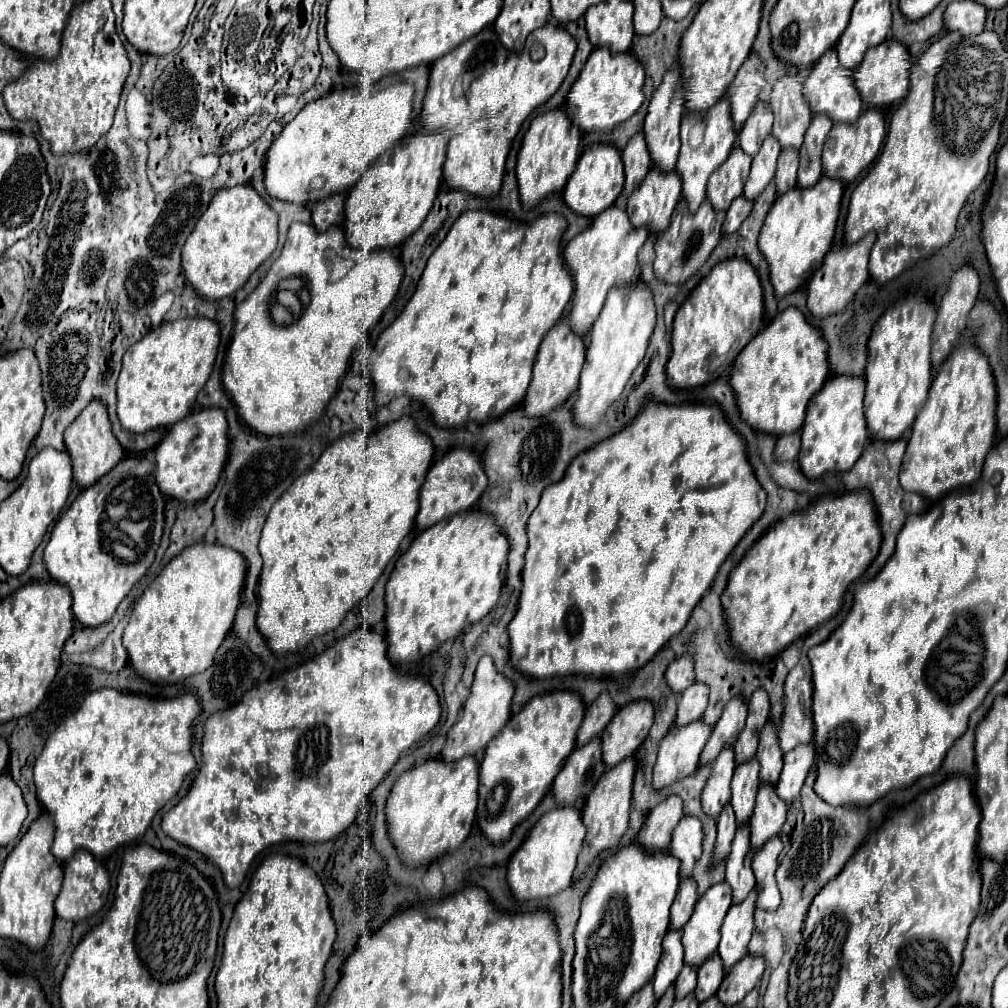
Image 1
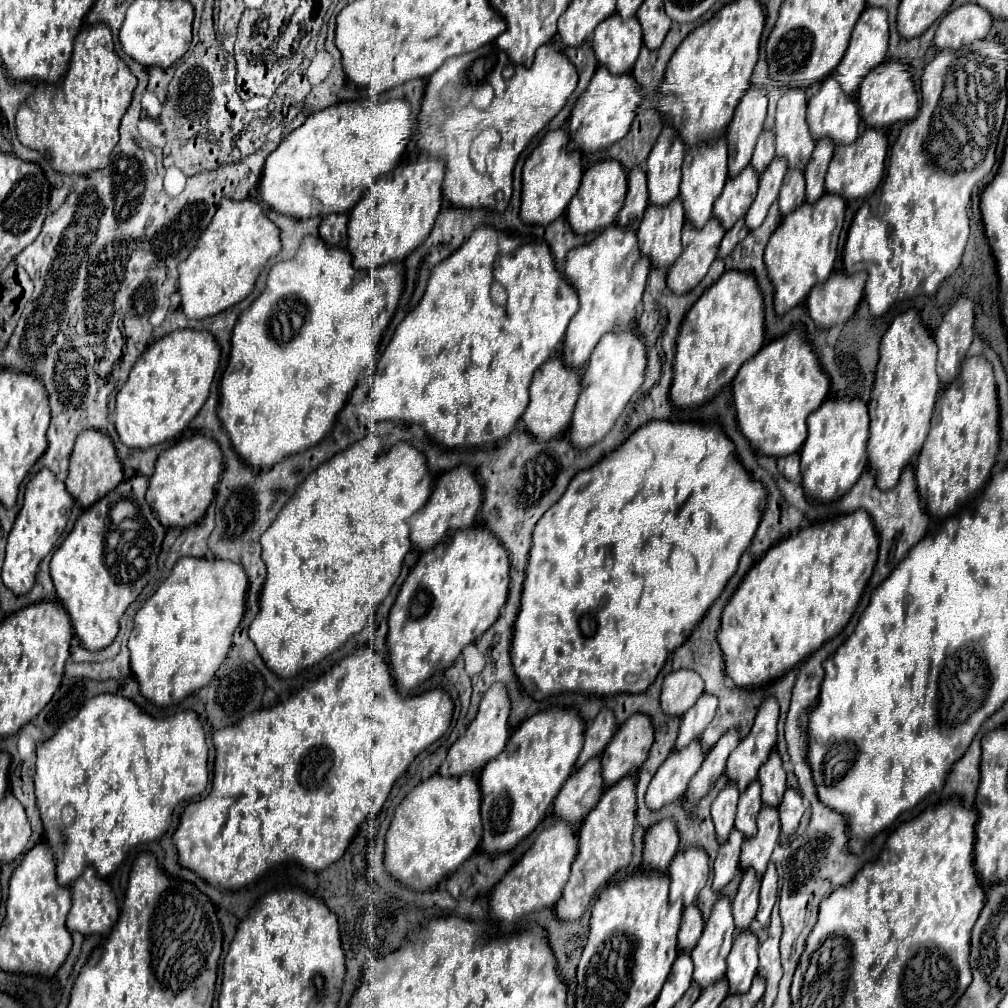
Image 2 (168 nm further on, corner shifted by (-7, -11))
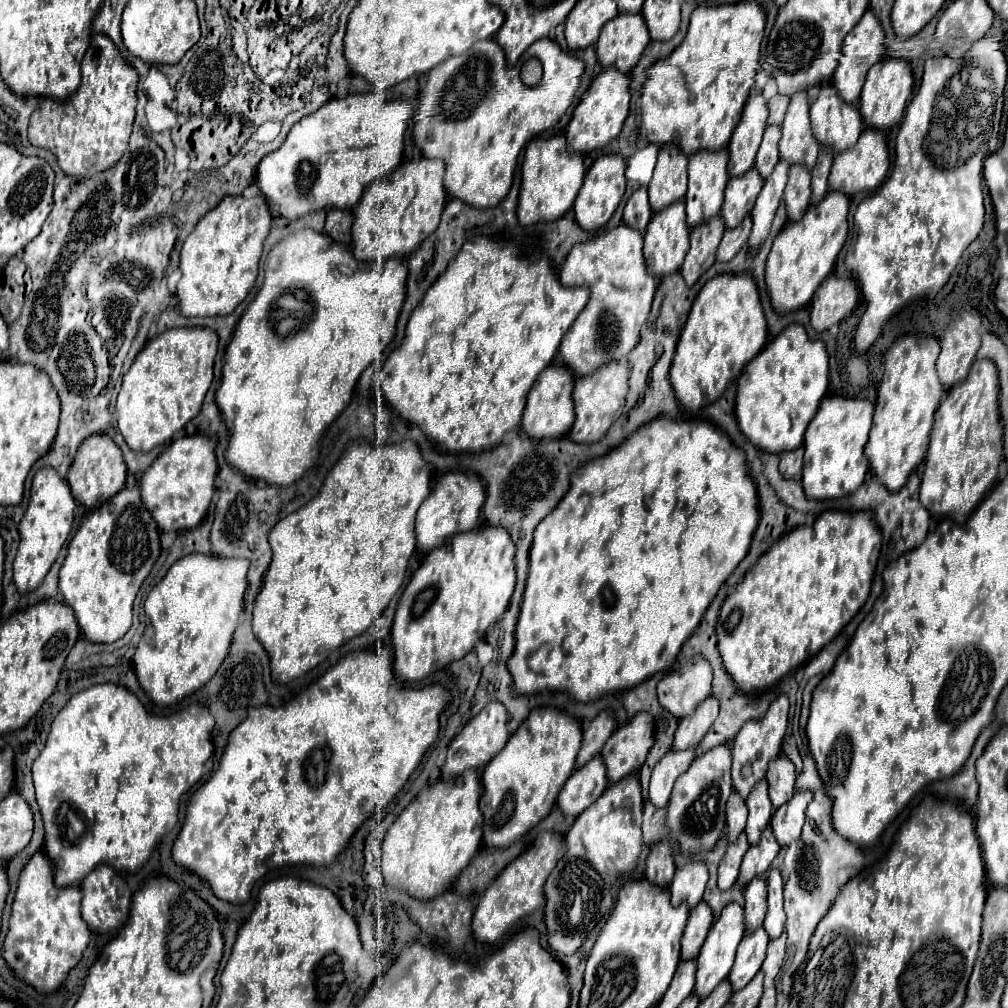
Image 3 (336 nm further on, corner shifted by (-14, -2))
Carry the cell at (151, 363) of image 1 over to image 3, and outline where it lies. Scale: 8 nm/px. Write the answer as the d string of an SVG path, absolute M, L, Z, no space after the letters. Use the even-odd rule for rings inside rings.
M183 327L183 329L169 329L155 339L147 341L141 353L135 357L131 369L123 375L121 391L117 397L117 417L119 417L119 431L125 437L127 445L133 451L151 451L155 445L169 443L171 437L185 427L187 421L199 415L205 393L213 381L213 365L217 355L219 335L209 327Z

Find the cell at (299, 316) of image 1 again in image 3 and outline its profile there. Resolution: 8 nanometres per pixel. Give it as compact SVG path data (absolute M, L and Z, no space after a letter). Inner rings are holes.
M301 229L281 239L269 251L263 287L237 323L225 355L223 381L217 391L217 405L229 413L233 407L235 413L227 461L239 473L287 487L313 465L323 429L345 411L359 375L391 343L405 301L405 283L407 267L403 259L391 257L365 271L357 267L355 257L345 245L331 243L325 233L313 229ZM281 315L295 319L291 329L283 329L283 337Z

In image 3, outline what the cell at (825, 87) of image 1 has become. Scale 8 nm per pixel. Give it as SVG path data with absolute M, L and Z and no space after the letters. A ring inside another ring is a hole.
M825 85L821 87L819 97L811 105L811 129L821 145L831 145L837 153L853 147L863 131L863 119L859 115L859 107L855 103L847 103L841 99L841 95L835 91L835 87Z

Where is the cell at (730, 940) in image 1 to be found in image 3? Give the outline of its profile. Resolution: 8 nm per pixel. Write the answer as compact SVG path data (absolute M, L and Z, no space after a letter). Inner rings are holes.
M763 927L755 929L751 933L745 933L745 937L737 949L733 969L729 973L729 981L731 981L733 991L743 989L755 977L755 973L761 969L767 943L769 943L769 937L763 931Z

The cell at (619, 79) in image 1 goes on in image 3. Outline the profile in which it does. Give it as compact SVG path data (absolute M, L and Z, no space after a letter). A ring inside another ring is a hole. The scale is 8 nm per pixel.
M613 67L603 69L603 73L599 73L591 87L583 93L579 105L573 111L573 117L569 121L567 127L567 147L569 151L577 151L577 153L589 153L593 149L601 149L605 147L609 141L613 141L623 127L623 121L627 119L629 113L629 101L631 101L631 91L629 91L629 75L615 71Z

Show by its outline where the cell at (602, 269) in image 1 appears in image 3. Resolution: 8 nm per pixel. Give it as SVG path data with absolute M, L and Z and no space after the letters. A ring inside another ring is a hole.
M619 225L601 237L577 243L567 255L559 279L565 287L587 285L591 299L577 321L571 325L561 341L559 353L577 375L589 375L599 365L615 359L625 359L639 343L639 331L647 321L653 293L655 275L645 267L643 235L627 225Z

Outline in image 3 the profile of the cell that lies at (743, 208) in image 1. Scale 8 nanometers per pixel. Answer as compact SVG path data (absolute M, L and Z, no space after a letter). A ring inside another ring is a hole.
M747 215L737 227L725 231L717 249L717 261L731 261L739 253L739 249L745 245L749 233L751 233L751 217Z

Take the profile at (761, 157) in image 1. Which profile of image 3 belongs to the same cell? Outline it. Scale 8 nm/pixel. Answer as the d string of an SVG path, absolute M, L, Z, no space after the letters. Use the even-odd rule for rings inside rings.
M779 161L775 165L773 173L765 179L765 185L763 185L763 189L755 201L755 207L751 211L751 219L753 219L753 231L749 235L751 249L757 249L769 235L771 221L775 217L775 211L783 197L783 189L787 185L787 173L789 173L789 163Z

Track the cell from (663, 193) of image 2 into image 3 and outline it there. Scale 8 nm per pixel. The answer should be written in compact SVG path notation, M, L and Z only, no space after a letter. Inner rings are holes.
M663 145L657 157L657 165L653 171L653 179L649 183L649 203L653 211L661 211L663 207L667 207L667 203L675 203L679 199L683 199L687 191L687 157L679 151L679 147L675 145Z

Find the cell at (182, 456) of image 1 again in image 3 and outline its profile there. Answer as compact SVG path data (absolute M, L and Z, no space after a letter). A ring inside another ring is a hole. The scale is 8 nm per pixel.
M187 435L175 439L143 473L141 501L163 531L185 531L199 525L215 493L217 449L215 435Z

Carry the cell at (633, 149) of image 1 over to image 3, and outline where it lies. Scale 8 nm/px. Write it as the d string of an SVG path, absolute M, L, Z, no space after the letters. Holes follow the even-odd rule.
M647 189L633 191L633 195L627 199L627 205L625 205L625 211L623 211L623 223L627 223L629 227L635 227L637 231L643 233L651 215L653 215L653 211L649 207Z

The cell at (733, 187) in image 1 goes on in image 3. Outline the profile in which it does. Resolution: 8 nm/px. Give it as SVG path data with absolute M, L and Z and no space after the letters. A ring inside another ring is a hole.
M751 167L745 175L731 177L725 189L725 201L721 207L721 217L727 227L737 227L743 217L753 209L753 203L763 187L765 179L759 175L755 167Z

